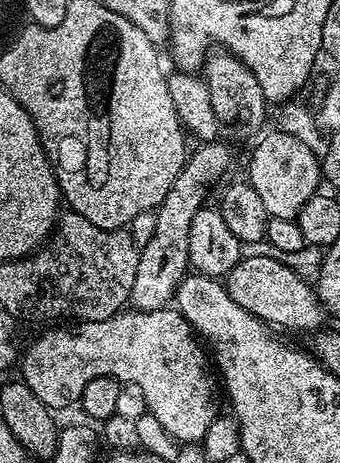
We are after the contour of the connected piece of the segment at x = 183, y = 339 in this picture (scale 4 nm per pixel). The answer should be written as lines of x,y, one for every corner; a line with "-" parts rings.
173,307
166,309
158,309
157,311
145,312
143,310
125,309
121,313
117,313
114,317
110,317
109,320
95,320
73,323
70,325
59,325
53,328
51,331
45,332
41,337
37,338
29,347
25,349
22,354
19,368
21,367
21,379
26,383
34,395
41,399
41,403
45,403
48,409
52,411
60,411
71,404
75,405
81,398
81,395
87,387
87,384
93,379
97,379
99,376
114,377
120,384
135,385
142,393
147,406
146,410
154,415
154,418
161,423
161,427
165,431
169,432
169,435
179,442
180,444
196,444
202,442
205,432
209,429
213,419
219,416
219,385
216,378
209,373
207,367
207,361
209,365
209,357
204,351
199,348
200,342
196,335
194,328
188,323
187,320
179,313
179,311

